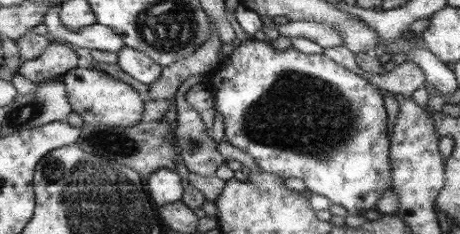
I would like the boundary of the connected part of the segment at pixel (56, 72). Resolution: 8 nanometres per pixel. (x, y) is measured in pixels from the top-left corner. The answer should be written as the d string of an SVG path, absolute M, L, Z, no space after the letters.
M51 41L36 60L23 60L17 73L33 83L57 80L80 65L81 59L71 48Z

